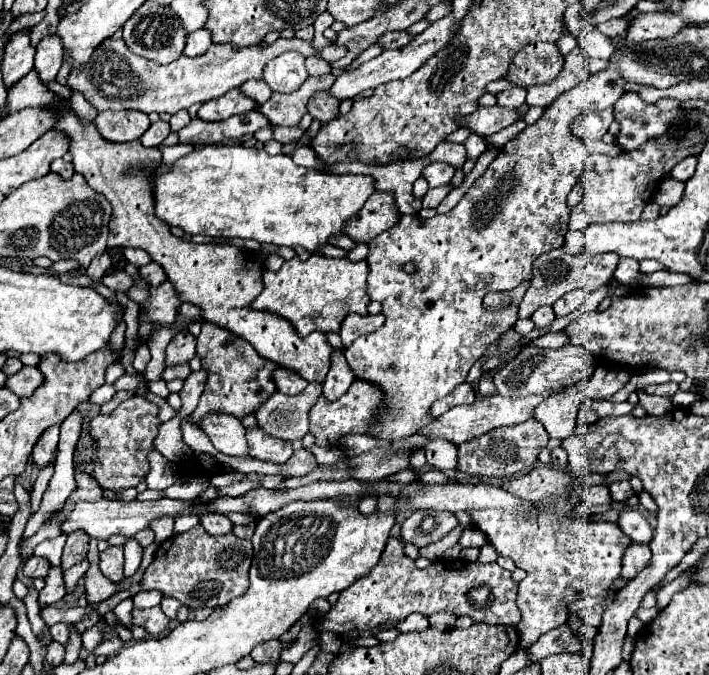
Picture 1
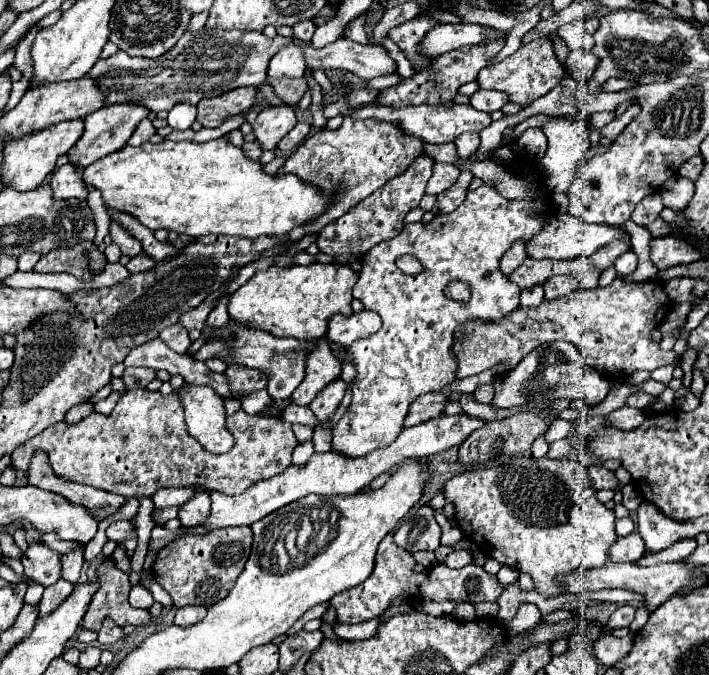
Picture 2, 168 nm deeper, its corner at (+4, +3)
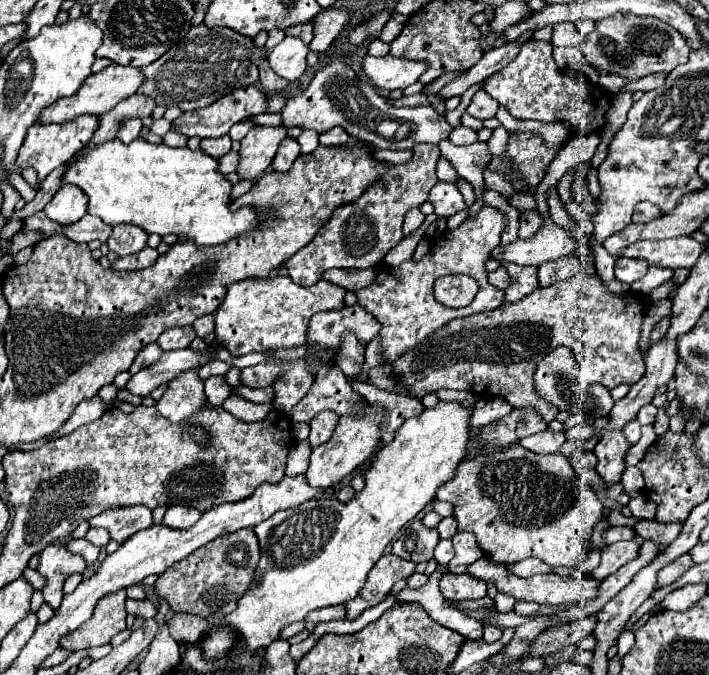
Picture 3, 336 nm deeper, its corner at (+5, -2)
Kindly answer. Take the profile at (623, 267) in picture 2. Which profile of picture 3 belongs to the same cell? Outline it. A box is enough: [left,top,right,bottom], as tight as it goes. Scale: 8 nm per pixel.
[616,257,648,283]

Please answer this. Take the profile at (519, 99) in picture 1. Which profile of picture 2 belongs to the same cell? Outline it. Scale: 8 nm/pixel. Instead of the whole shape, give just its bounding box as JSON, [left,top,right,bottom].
[471,90,509,114]

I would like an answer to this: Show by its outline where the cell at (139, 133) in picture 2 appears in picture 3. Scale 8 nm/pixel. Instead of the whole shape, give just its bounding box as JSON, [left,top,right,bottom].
[116,119,142,143]

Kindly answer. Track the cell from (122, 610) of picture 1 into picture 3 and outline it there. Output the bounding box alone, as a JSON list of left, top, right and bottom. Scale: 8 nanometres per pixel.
[88,505,152,543]

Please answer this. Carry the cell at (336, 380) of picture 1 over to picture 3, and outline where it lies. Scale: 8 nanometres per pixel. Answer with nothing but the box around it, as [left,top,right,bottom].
[308,411,338,447]

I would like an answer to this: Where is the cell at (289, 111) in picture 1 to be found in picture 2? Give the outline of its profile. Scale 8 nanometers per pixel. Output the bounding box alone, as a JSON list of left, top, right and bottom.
[253,104,297,150]

